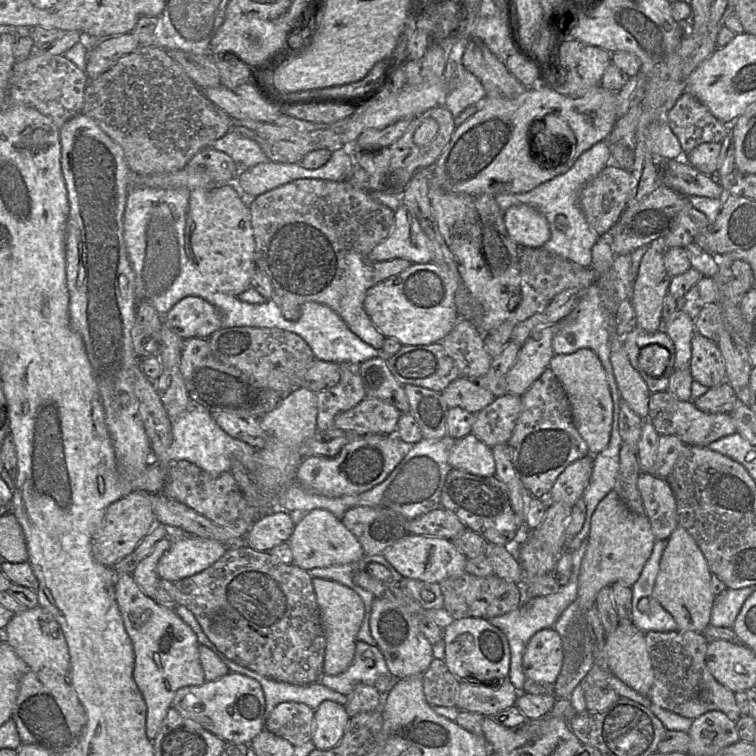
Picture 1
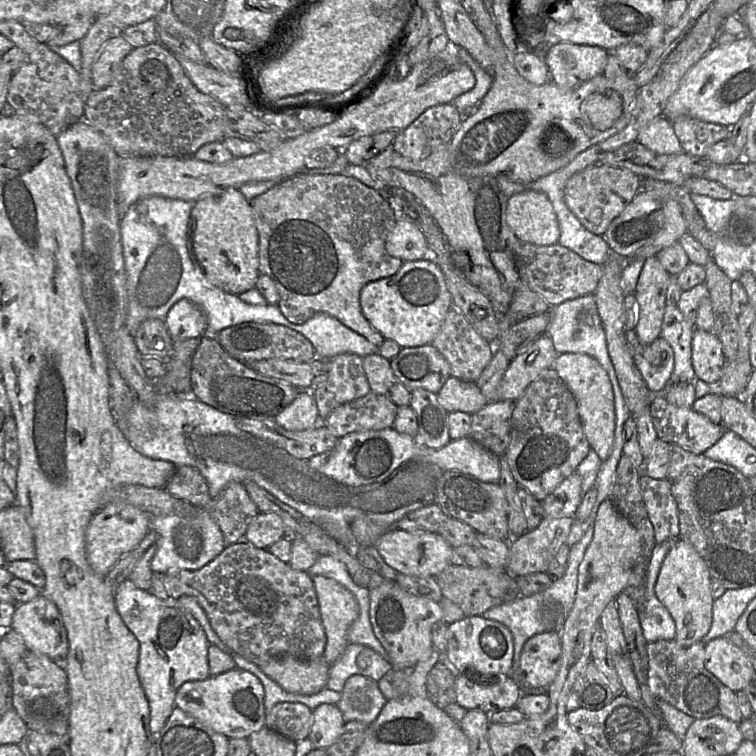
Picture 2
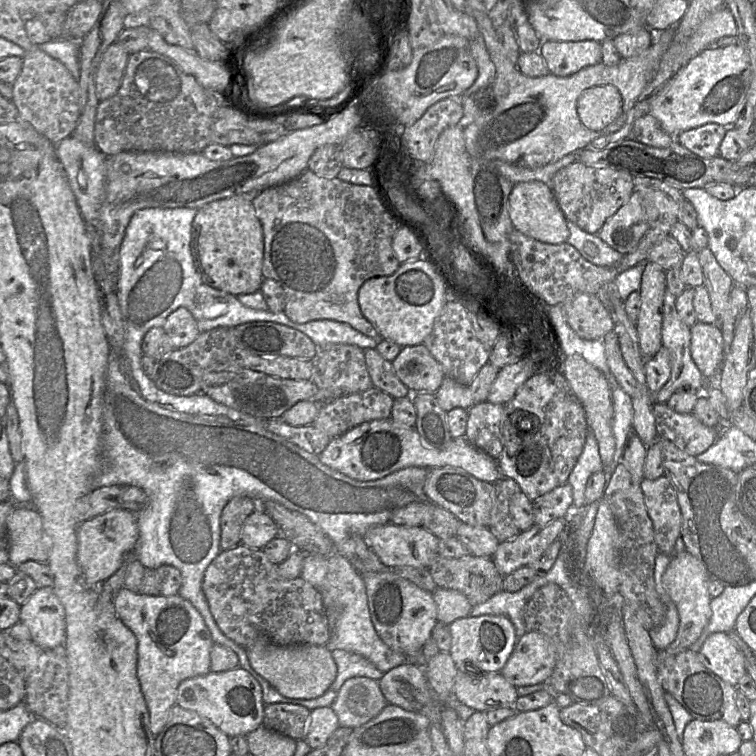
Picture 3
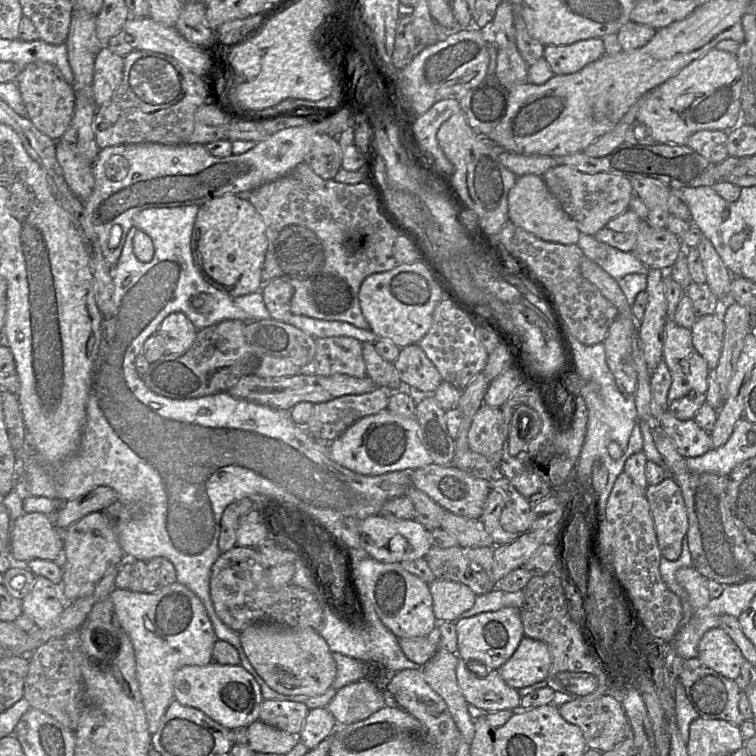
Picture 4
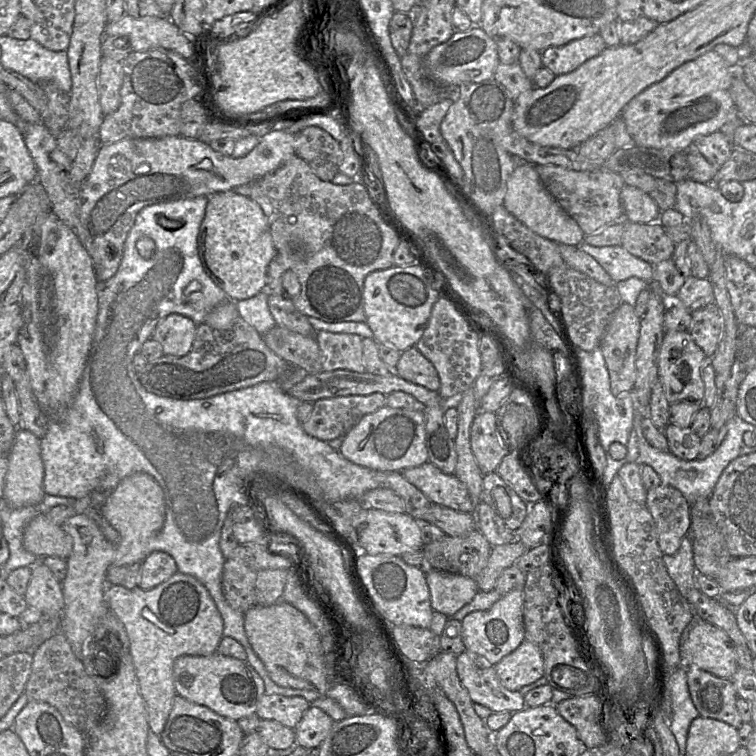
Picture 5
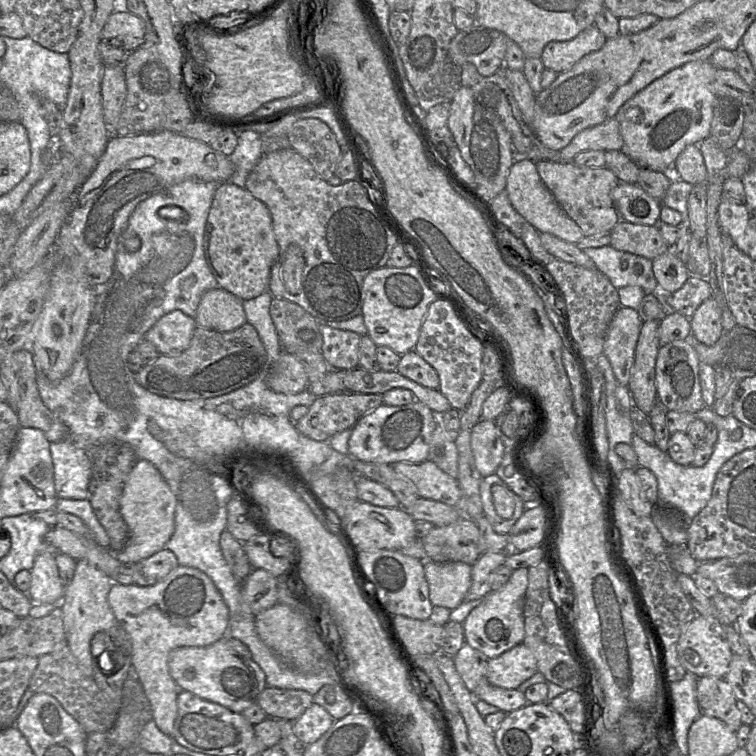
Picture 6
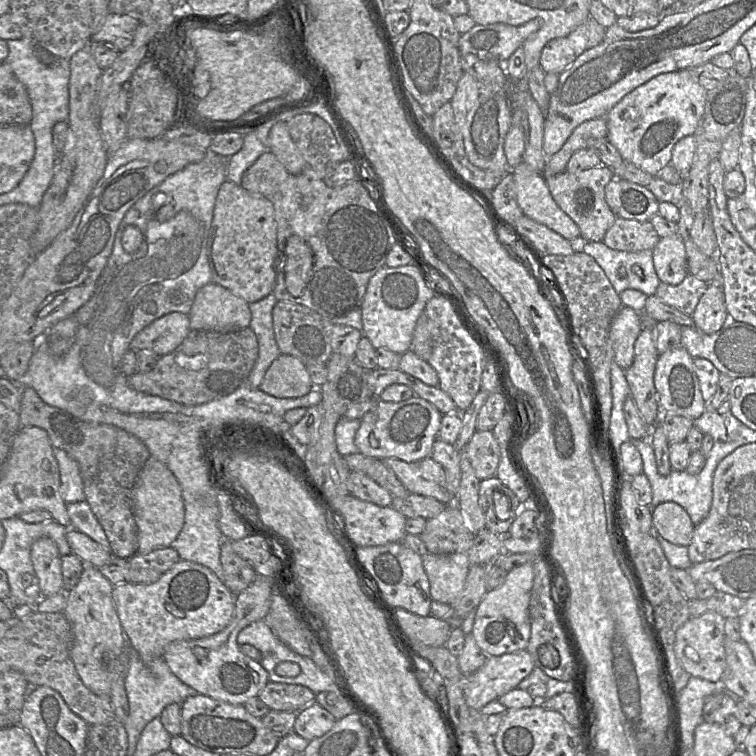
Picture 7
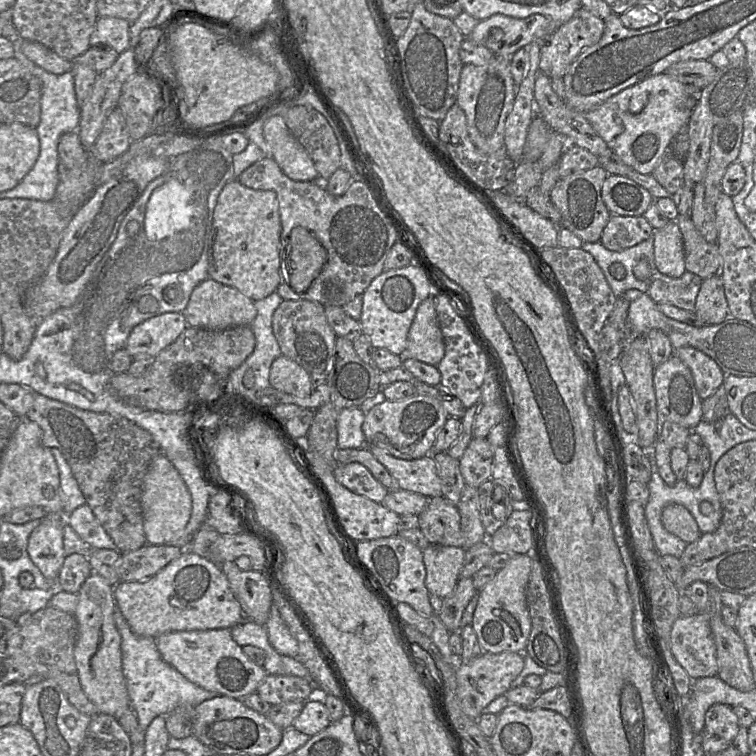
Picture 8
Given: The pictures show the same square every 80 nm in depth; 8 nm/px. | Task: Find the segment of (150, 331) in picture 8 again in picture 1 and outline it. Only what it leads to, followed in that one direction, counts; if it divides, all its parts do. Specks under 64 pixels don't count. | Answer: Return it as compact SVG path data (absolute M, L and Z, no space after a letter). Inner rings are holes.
M198 296L182 298L163 318L164 323L182 339L207 339L222 328L218 309Z

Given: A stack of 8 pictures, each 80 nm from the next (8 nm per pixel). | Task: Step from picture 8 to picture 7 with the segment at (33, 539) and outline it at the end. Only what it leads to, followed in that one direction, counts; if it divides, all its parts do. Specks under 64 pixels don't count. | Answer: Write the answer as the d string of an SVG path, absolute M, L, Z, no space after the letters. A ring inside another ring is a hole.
M41 537L31 546L31 560L36 574L37 587L43 597L63 590L61 557L56 543Z

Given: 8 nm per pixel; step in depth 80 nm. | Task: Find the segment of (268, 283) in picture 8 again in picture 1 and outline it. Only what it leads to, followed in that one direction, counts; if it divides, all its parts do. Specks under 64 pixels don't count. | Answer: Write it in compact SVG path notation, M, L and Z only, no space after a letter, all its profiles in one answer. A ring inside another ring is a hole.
M217 184L190 191L185 225L185 252L207 283L215 290L238 296L251 287L251 278L257 269L254 259L255 239L248 199L235 184Z

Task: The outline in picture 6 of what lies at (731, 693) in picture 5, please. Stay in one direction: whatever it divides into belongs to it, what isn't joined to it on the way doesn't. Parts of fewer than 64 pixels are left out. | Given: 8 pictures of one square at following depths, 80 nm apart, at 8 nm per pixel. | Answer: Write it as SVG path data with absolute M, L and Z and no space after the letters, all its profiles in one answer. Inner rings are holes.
M699 677L696 683L696 699L701 715L722 720L734 732L742 725L741 714L736 706L737 698L725 679Z

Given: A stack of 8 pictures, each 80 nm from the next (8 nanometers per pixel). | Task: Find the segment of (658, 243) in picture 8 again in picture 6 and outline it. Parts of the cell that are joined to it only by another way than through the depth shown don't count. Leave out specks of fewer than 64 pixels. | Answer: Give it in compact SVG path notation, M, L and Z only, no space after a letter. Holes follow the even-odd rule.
M673 247L652 260L653 273L661 289L674 292L681 288L689 276L686 264L680 259Z

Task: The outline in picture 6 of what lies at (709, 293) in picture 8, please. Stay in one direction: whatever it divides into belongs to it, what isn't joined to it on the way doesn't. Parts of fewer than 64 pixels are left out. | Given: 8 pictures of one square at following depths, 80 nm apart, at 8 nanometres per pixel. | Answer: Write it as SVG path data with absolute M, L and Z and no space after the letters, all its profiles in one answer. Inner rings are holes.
M713 297L703 301L689 320L691 335L705 345L713 345L723 333L722 313Z

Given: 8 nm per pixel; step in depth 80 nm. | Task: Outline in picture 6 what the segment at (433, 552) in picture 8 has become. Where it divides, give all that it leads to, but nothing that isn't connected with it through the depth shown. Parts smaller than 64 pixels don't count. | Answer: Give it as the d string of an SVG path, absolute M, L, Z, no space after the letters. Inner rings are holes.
M463 562L437 563L424 566L433 606L454 610L465 600L472 583L472 566Z

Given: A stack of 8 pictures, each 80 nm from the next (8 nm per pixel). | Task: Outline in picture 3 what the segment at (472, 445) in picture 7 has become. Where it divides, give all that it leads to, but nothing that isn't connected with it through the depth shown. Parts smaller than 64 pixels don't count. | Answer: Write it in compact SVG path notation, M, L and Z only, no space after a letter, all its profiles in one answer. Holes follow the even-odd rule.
M488 401L477 403L468 410L466 440L495 460L503 449L504 412L504 405Z

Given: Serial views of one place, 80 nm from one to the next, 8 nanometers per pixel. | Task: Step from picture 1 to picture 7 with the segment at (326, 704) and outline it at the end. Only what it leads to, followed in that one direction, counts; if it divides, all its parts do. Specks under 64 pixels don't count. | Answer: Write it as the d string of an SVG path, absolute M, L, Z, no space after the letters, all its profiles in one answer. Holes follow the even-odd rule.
M312 702L297 712L293 732L312 741L329 732L336 723L335 717L317 702Z

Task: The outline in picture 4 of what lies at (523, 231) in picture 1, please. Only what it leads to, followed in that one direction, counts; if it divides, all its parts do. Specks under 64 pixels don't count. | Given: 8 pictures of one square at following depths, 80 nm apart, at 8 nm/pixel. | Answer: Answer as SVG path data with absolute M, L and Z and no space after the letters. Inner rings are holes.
M527 174L517 178L508 194L509 220L536 237L563 245L576 244L580 231L547 187L543 177Z

